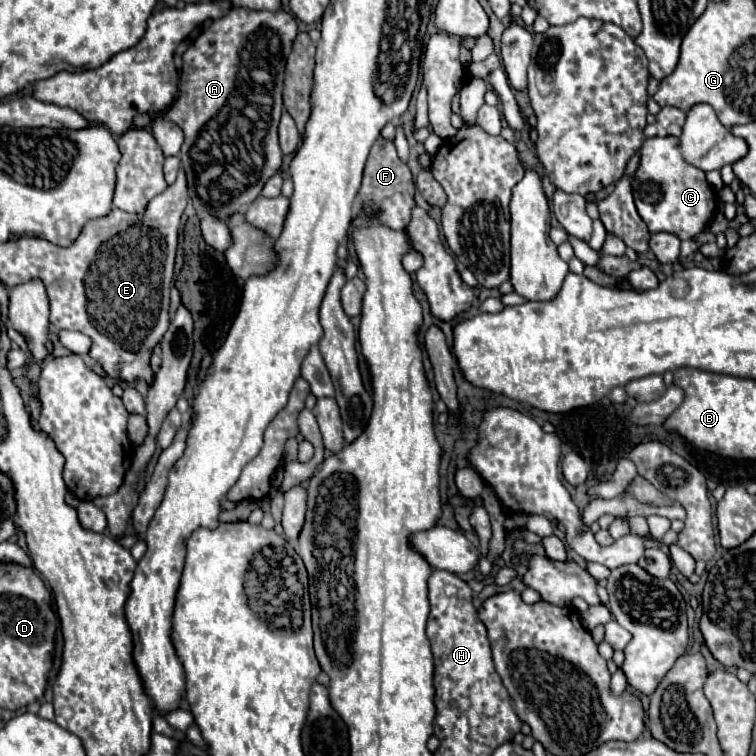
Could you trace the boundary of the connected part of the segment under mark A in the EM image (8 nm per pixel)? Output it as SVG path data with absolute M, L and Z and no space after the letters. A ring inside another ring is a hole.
M233 8L227 16L209 22L209 26L201 32L201 36L187 48L183 54L183 70L181 70L181 96L169 106L169 110L163 114L167 120L179 124L185 132L185 174L187 174L187 186L189 186L189 196L193 200L193 206L197 210L197 216L213 216L221 220L229 220L233 214L243 212L259 194L265 182L281 168L281 148L277 140L277 124L283 112L283 102L281 102L281 90L283 90L283 76L285 76L285 58L289 58L289 50L293 48L293 38L297 36L297 20L293 18L291 12L277 10L249 10L249 8Z

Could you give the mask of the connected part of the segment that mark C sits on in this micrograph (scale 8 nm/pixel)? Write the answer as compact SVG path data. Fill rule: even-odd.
M645 138L641 146L641 164L633 176L633 196L639 216L647 224L649 232L669 232L681 240L693 238L703 232L711 222L717 200L711 186L705 180L705 172L683 160L679 150L679 138Z

